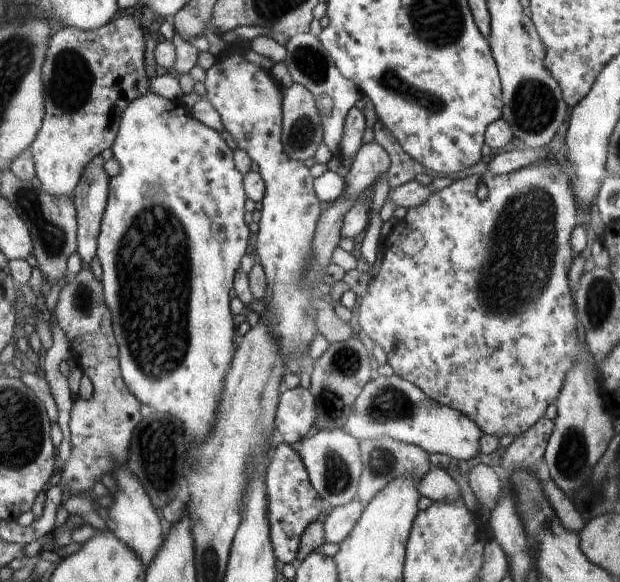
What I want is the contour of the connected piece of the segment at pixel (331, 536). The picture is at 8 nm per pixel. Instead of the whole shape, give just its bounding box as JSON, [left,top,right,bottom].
[324,498,364,543]

